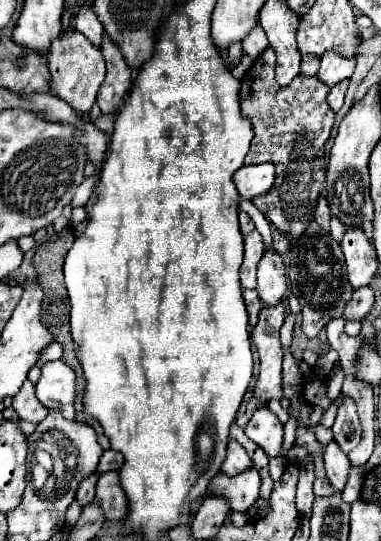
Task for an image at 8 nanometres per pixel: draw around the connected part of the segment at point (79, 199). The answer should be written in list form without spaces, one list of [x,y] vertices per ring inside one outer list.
[[[96,174],[92,178],[86,178],[74,194],[74,200],[72,200],[72,208],[78,208],[78,206],[86,206],[88,198],[90,198],[90,192],[92,192],[94,187],[94,180],[96,180]]]

